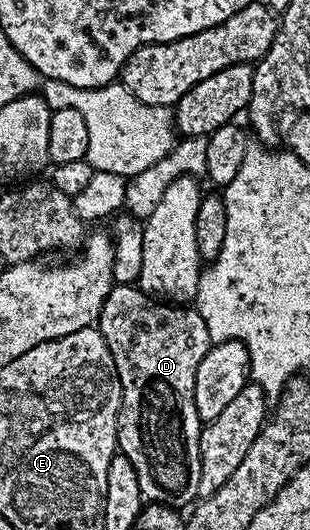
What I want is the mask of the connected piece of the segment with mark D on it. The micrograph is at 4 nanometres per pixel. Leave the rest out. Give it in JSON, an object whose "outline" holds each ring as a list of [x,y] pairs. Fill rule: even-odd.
{"outline":[[[115,284],[109,290],[99,311],[97,327],[113,354],[115,369],[121,382],[123,401],[119,407],[117,448],[137,470],[137,482],[147,504],[169,504],[176,510],[186,509],[197,500],[197,482],[201,479],[199,433],[201,421],[197,414],[195,383],[197,366],[212,345],[205,318],[191,306],[172,306],[146,296],[138,286]]]}

